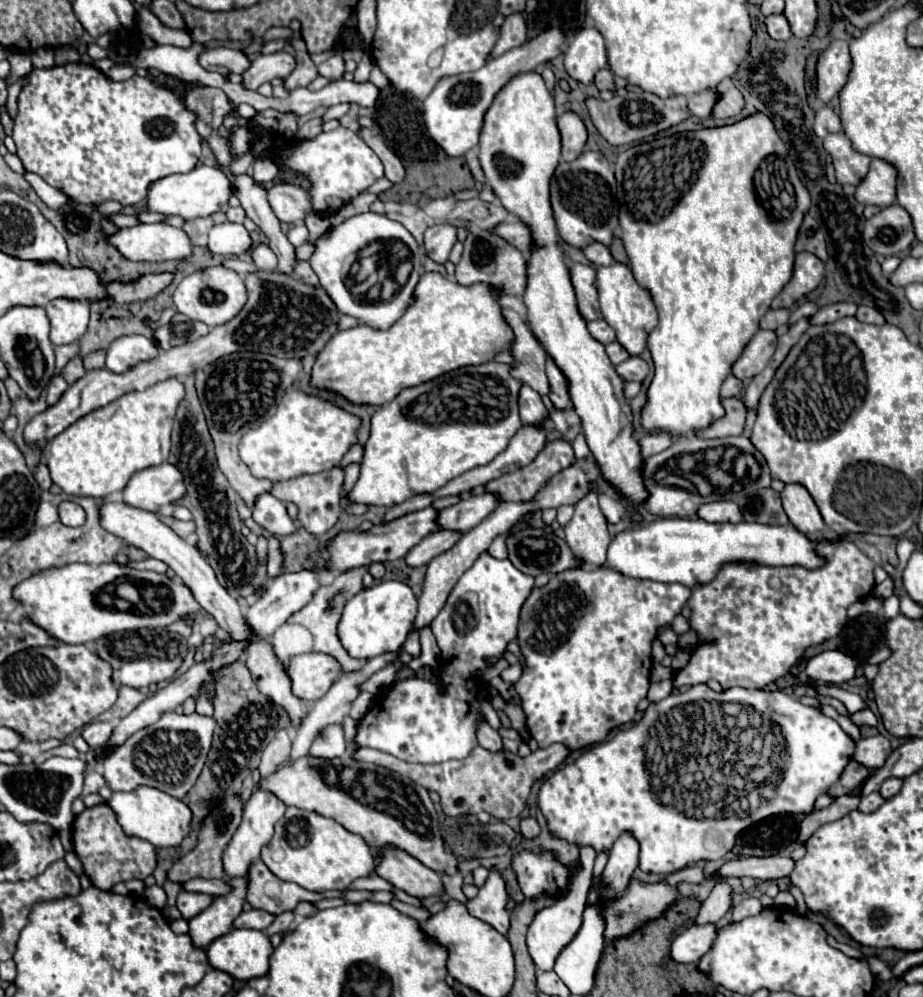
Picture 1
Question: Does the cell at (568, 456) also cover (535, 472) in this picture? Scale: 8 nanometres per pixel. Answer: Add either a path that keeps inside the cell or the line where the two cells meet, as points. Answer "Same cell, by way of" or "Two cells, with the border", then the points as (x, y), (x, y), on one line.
Same cell, by way of (569, 452), (561, 450)

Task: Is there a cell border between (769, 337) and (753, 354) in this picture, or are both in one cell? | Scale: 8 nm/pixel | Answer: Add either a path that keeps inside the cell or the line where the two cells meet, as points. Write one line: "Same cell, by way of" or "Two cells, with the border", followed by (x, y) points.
Same cell, by way of (759, 345)

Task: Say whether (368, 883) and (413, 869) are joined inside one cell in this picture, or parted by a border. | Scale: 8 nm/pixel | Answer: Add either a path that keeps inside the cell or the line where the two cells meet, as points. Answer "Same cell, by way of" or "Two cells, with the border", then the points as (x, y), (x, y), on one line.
Two cells, with the border (375, 872), (379, 876), (381, 876), (381, 878), (387, 880), (387, 882), (389, 882), (389, 884), (392, 884), (394, 887)

